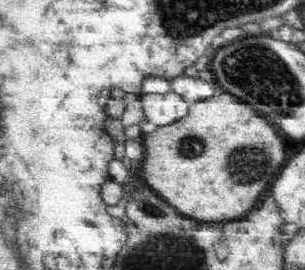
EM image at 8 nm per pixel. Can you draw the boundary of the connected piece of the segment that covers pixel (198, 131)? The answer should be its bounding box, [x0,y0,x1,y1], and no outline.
[141,91,286,221]

